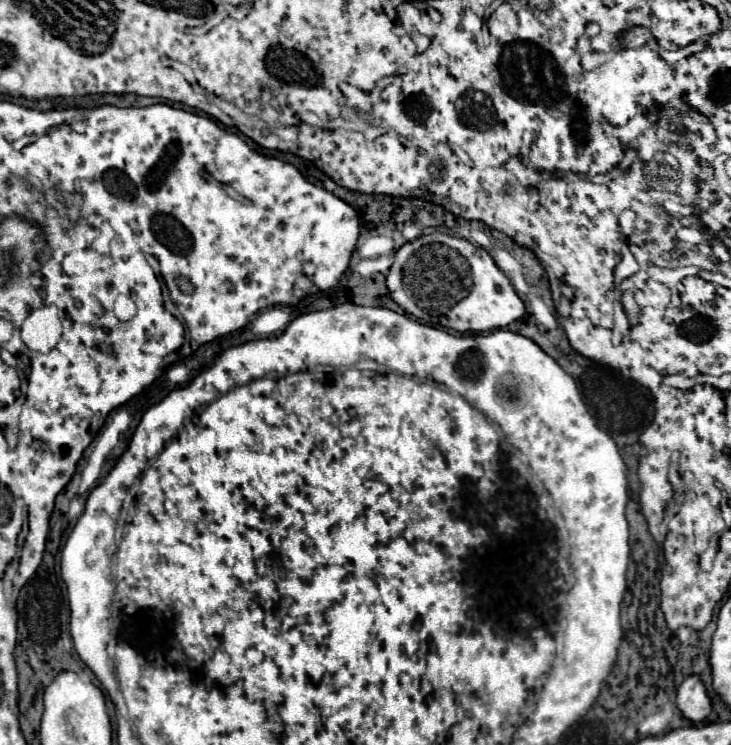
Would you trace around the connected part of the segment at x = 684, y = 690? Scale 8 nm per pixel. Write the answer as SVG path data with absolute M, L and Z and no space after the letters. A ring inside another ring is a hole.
M689 676L677 688L677 706L683 716L695 724L703 722L711 714L711 700L699 676Z

